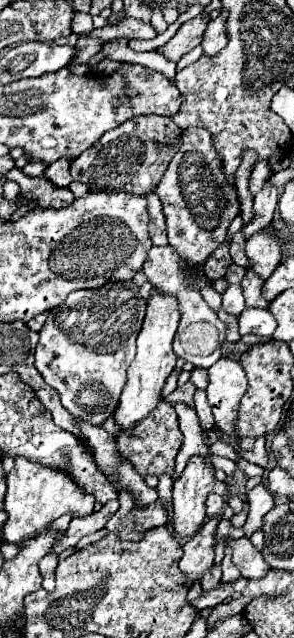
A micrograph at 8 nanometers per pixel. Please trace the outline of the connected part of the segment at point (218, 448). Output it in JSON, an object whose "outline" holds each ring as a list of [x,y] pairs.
{"outline":[[[221,440],[212,444],[209,447],[209,451],[213,455],[229,458],[233,460],[233,462],[237,462],[237,460],[239,460],[239,458],[237,458],[236,456],[235,450],[231,446],[229,446],[228,444],[226,444],[225,442]]]}

